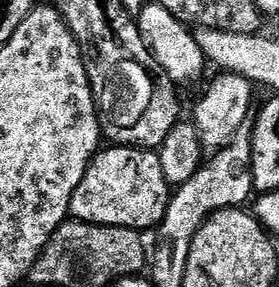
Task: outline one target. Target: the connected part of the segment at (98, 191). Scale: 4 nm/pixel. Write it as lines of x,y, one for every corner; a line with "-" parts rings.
107,147
91,158
81,183
71,196
70,216
76,221
84,221
90,225
108,225
122,229
154,230
163,220
163,213
171,202
172,186
163,180
163,172
159,166
158,152
142,147

